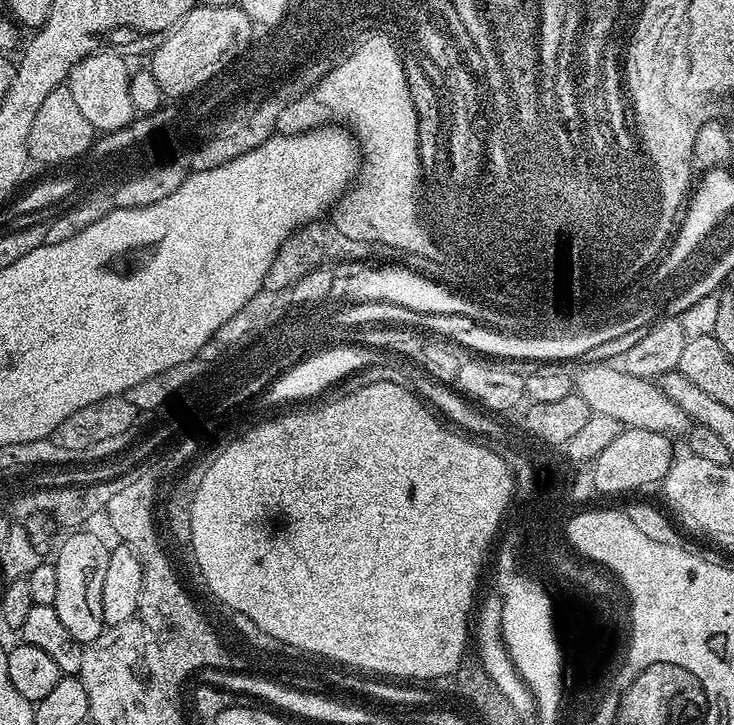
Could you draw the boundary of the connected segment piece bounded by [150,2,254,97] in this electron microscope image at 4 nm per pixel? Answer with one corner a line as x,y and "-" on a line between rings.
207,2
197,3
181,20
163,37
164,40
152,52
150,71
160,86
172,88
168,94
173,97
192,84
200,84
209,74
216,72
225,58
232,56
235,48
240,48
243,40
254,34
254,23
246,11
235,3
230,6
210,6

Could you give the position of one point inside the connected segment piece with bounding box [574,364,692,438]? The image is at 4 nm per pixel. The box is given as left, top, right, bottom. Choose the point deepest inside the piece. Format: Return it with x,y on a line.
634,402

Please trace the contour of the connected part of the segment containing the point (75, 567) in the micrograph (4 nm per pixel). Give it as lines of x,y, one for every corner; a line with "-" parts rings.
76,530
68,534
56,552
54,563
58,574
58,586
54,593
54,610
66,625
66,631
79,642
86,645
94,642
104,633
105,622
102,618
102,585
106,582
109,545
104,545
92,532

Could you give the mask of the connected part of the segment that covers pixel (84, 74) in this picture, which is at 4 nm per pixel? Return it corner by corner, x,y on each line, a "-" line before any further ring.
97,50
92,55
82,58
68,72
66,86
74,94
82,114
90,121
90,126
97,133
116,132
132,123
137,110
131,102
131,80
128,64
116,52

